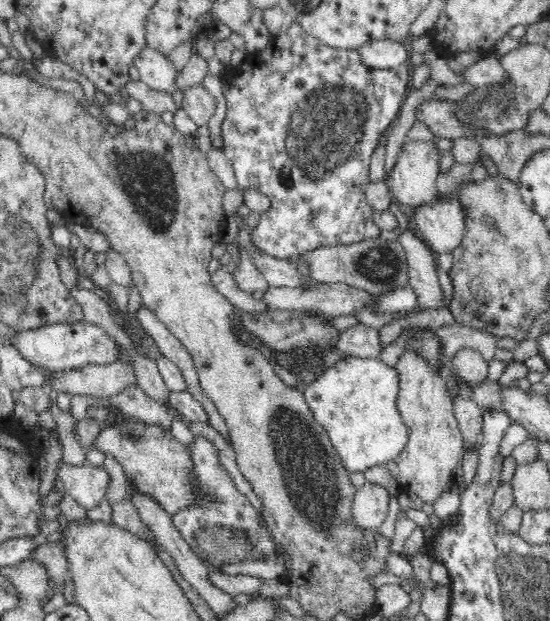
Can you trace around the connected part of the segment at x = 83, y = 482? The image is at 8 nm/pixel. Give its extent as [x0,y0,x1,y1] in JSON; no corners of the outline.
[56,463,110,511]

